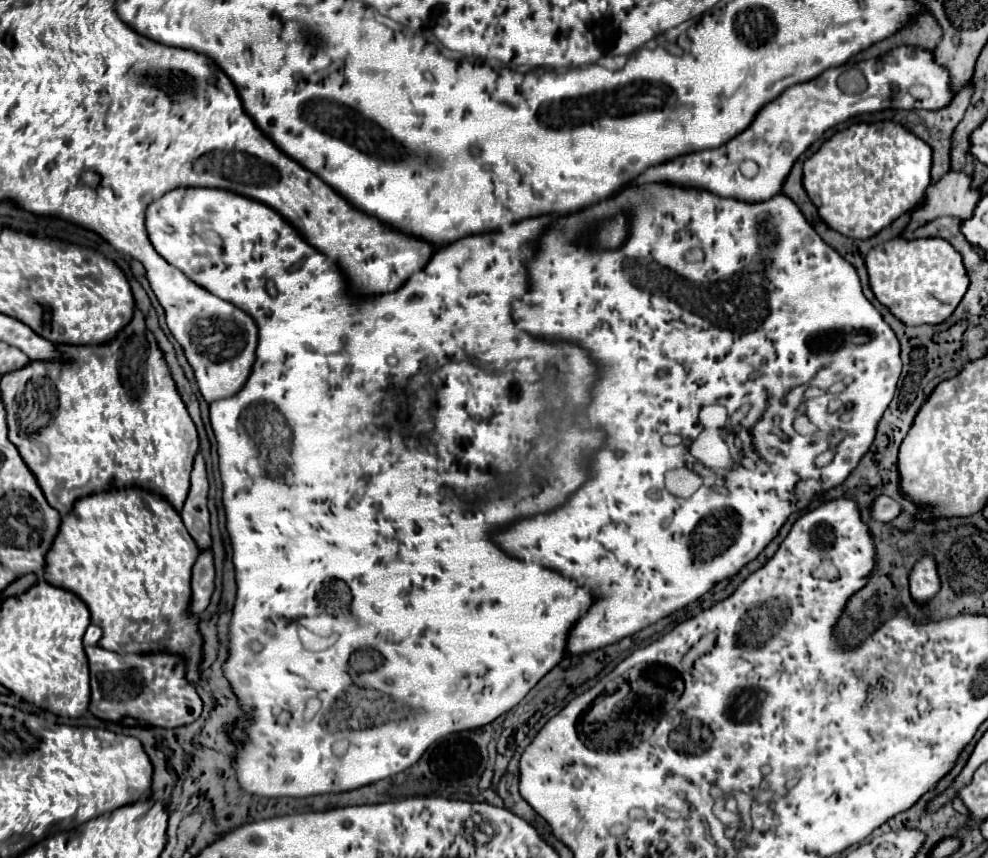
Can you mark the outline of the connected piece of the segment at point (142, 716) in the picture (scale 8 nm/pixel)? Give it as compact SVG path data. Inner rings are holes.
M89 626L83 638L85 654L89 658L91 672L91 702L89 710L97 718L123 722L131 720L139 726L159 726L159 728L179 728L195 722L201 714L201 698L197 688L185 678L187 664L183 656L171 652L151 652L151 654L119 654L95 646L101 640L101 628Z

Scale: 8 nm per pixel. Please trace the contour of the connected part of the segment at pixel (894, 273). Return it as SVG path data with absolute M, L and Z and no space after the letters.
M893 238L881 248L867 254L869 284L875 298L903 324L939 324L947 320L961 302L969 278L961 262L961 254L943 238Z

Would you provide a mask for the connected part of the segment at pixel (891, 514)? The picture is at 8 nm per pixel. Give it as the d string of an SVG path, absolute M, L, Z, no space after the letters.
M879 496L873 502L873 518L879 522L891 522L901 514L901 504L889 496Z

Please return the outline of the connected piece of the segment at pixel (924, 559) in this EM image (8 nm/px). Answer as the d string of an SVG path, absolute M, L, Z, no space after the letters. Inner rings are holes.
M925 554L915 562L909 576L909 584L911 584L911 596L917 602L925 602L937 594L939 576L937 576L937 564L933 556Z

